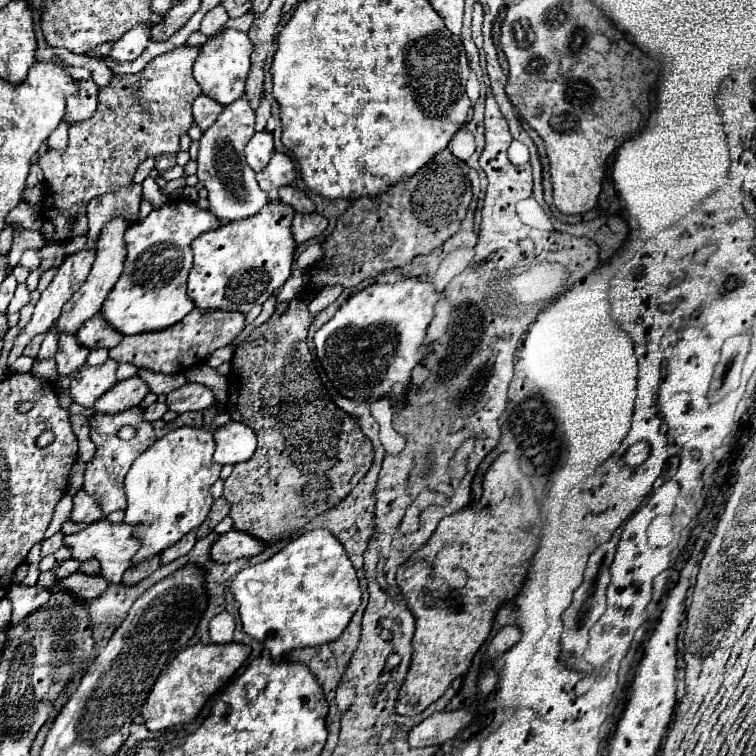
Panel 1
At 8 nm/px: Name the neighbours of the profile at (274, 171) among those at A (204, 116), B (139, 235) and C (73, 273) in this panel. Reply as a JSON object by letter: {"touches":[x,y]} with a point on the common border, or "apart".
{"A":"apart","B":"apart","C":"apart"}

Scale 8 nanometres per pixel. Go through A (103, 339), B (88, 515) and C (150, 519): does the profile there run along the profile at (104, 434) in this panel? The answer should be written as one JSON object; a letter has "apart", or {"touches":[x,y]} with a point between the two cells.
{"A":"apart","B":{"touches":[97,500]},"C":{"touches":[145,451]}}

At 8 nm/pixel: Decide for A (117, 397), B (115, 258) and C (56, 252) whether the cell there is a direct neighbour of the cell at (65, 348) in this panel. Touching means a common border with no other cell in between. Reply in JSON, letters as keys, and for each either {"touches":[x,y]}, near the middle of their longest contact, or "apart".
{"A":"apart","B":{"touches":[67,334]},"C":"apart"}

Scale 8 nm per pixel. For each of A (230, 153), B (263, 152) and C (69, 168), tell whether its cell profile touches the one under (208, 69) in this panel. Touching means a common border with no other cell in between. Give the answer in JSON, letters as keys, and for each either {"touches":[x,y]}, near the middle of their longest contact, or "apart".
{"A":{"touches":[233,101]},"B":"apart","C":{"touches":[193,73]}}

